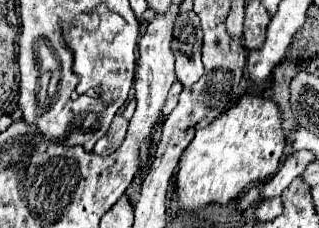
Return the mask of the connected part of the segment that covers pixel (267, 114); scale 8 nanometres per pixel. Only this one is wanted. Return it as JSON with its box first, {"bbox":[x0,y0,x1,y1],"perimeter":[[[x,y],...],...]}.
{"bbox":[175,94,285,212],"perimeter":[[[245,94],[235,106],[217,116],[207,128],[201,128],[193,142],[185,148],[179,162],[179,172],[175,176],[175,188],[179,194],[179,206],[183,210],[195,212],[209,204],[229,204],[245,192],[249,184],[265,180],[279,170],[279,162],[285,148],[285,134],[281,130],[279,106],[263,96]]]}

